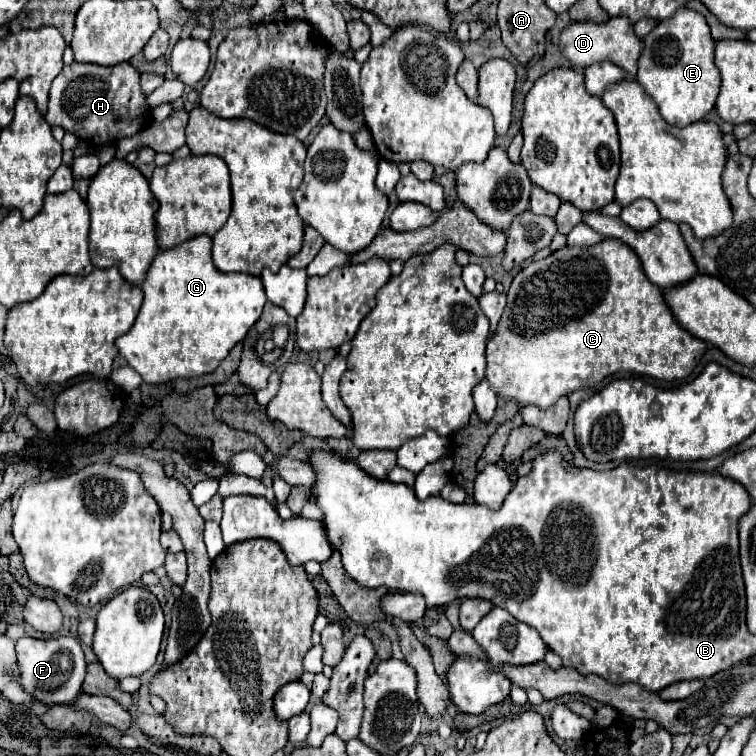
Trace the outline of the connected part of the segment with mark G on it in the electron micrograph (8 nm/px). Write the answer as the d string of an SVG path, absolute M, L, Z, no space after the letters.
M195 236L179 246L161 250L145 278L145 302L135 324L115 340L119 354L141 374L147 384L161 384L175 378L193 378L213 372L229 350L245 338L263 312L267 298L257 276L219 272L211 260L211 238Z

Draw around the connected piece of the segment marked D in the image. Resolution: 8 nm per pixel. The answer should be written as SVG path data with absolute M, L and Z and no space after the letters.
M625 16L609 18L603 24L595 22L571 22L563 28L561 40L559 40L563 56L571 62L573 68L587 68L595 62L613 62L627 74L635 76L637 72L637 58L641 54L641 42L633 34L633 26Z

